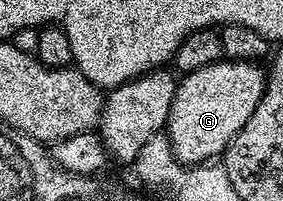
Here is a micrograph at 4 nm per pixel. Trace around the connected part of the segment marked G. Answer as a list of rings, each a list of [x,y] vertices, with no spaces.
[[[229,59],[217,61],[208,67],[200,67],[200,71],[185,74],[178,81],[176,99],[172,101],[172,111],[168,115],[164,130],[176,161],[183,166],[191,167],[221,158],[226,148],[230,146],[230,140],[240,131],[240,127],[244,127],[244,123],[252,119],[252,111],[256,111],[256,103],[260,103],[266,90],[267,76],[267,70],[257,61],[231,61]]]

